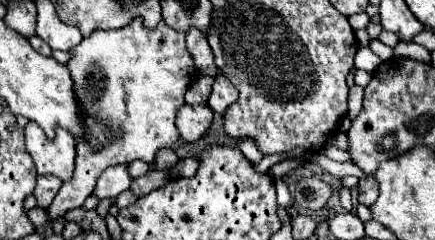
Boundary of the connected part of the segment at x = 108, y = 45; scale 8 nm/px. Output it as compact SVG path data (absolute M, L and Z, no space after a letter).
M132 21L124 29L116 31L98 29L90 37L82 39L80 45L70 49L70 61L66 67L72 73L76 97L80 97L88 115L100 117L100 121L108 115L108 121L114 121L114 125L124 129L124 137L112 145L104 145L100 153L88 151L88 145L78 141L72 181L62 183L60 193L46 209L48 223L64 217L70 209L82 207L86 197L92 193L98 175L106 167L130 163L134 159L142 159L152 165L160 149L172 147L180 139L174 121L178 109L184 105L184 93L192 75L196 73L194 61L186 51L184 33L168 29L164 23L160 23L154 31L148 31L140 25L140 21Z

